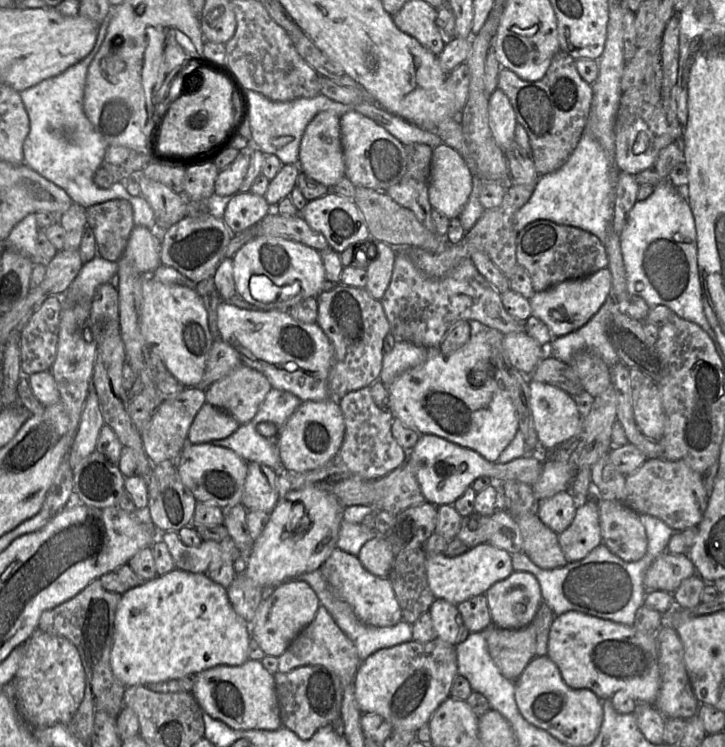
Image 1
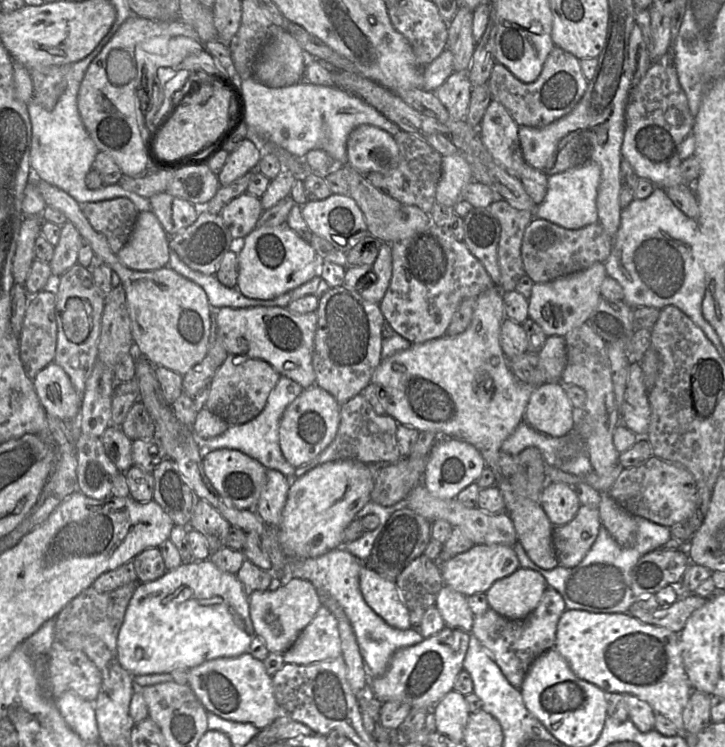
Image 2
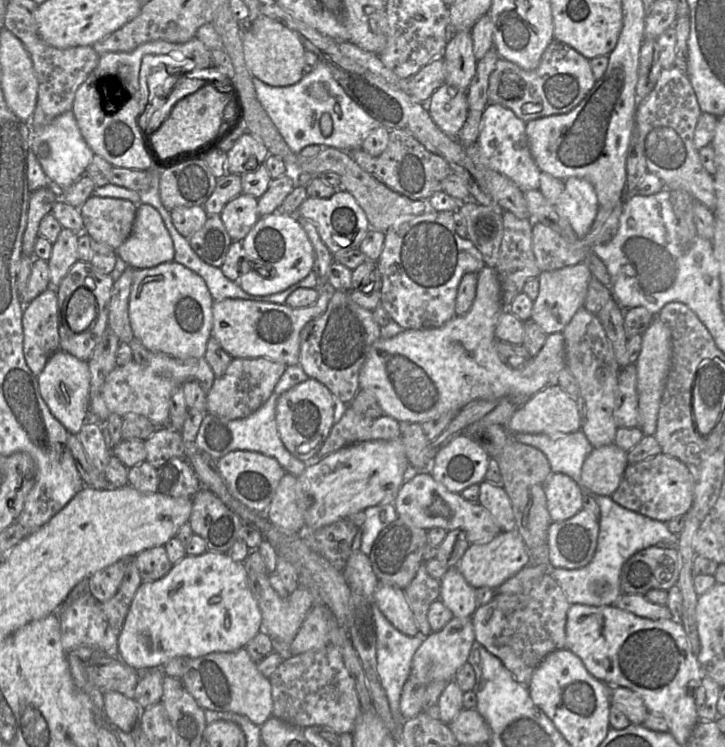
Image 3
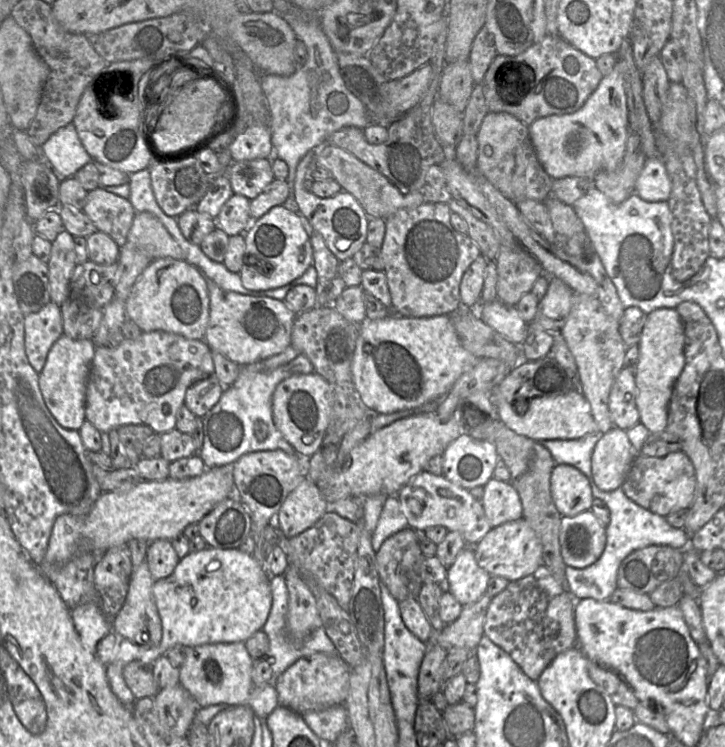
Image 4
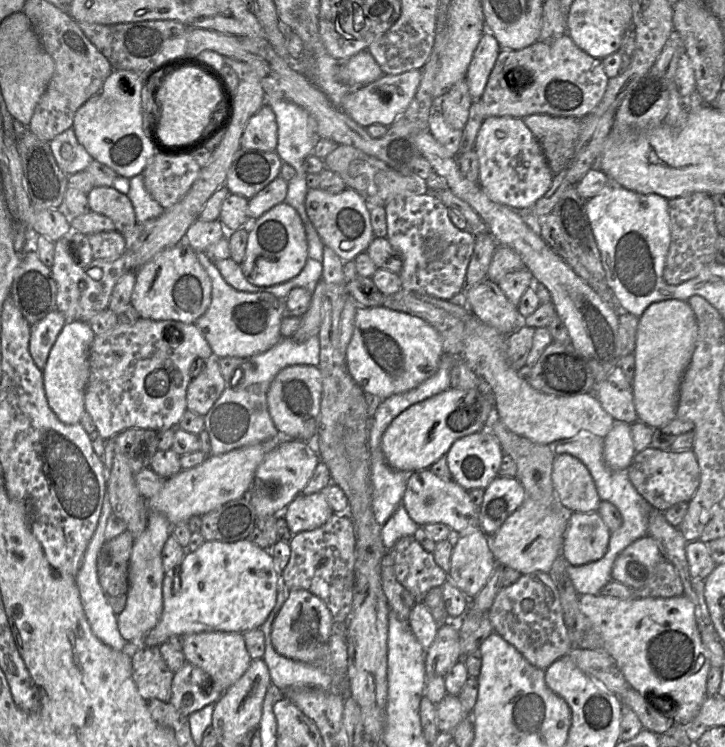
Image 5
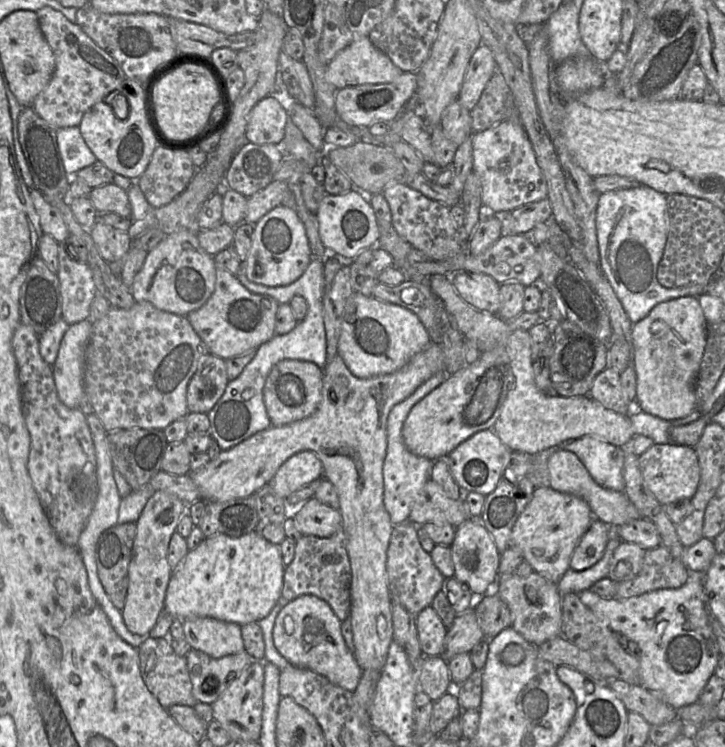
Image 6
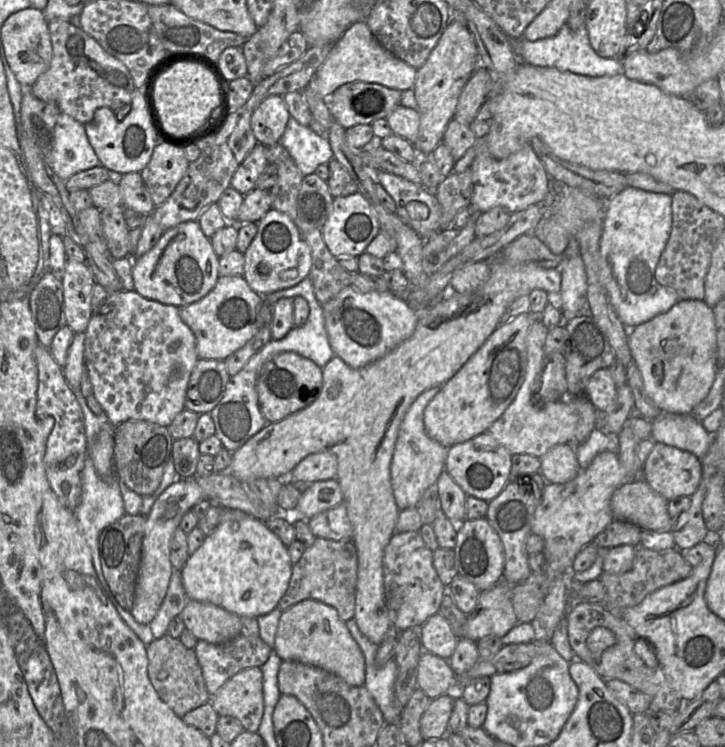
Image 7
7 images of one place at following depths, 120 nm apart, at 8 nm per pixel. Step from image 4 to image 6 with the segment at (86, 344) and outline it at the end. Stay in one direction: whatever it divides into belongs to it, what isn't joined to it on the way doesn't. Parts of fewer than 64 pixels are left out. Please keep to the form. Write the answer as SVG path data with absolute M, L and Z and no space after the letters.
M87 319L69 325L52 366L58 397L69 408L78 408L84 392L85 350L91 326Z

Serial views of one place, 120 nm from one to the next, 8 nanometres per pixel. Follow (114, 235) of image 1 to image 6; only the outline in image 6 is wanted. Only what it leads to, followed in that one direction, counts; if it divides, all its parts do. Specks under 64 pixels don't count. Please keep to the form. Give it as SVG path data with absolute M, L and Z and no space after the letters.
M114 183L92 188L89 199L98 213L116 213L124 218L131 218L131 205L127 191Z

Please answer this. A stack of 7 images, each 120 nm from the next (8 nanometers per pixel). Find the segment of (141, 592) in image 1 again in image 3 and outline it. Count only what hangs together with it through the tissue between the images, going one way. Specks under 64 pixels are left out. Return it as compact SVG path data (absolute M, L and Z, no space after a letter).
M206 551L198 556L186 555L178 563L174 564L164 577L146 581L137 590L124 625L118 637L119 659L127 666L142 672L162 668L169 660L174 657L198 658L213 652L233 652L245 646L261 632L262 615L257 600L251 592L248 582L247 569L241 562L233 561L226 553Z

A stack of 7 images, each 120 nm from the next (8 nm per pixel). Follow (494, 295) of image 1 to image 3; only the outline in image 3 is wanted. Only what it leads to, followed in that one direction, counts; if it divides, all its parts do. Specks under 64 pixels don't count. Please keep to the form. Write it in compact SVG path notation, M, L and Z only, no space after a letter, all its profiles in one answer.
M431 209L393 224L385 232L384 246L377 262L382 278L380 305L403 329L437 328L451 320L455 316L456 297L462 277L471 272L479 273L486 265L474 244L456 232L453 212Z

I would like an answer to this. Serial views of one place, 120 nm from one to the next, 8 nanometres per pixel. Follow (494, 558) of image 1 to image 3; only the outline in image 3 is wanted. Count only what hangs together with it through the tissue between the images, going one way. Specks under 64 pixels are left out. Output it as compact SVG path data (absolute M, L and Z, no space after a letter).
M516 530L501 531L488 542L470 544L456 565L466 582L475 589L497 589L507 579L531 563L531 555Z

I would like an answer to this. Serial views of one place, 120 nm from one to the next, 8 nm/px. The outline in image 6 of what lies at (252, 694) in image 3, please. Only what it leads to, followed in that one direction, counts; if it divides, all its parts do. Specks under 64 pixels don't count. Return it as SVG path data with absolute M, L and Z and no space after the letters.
M196 617L185 619L183 627L184 639L191 648L212 658L246 651L239 624L210 617Z

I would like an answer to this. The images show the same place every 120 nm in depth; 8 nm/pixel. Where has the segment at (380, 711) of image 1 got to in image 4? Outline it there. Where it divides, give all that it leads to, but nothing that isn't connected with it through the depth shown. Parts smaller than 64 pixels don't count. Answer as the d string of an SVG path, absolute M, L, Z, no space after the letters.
M485 593L477 601L463 606L458 618L446 624L440 632L432 631L427 643L437 643L447 651L453 647L474 651L484 635L484 620L491 599Z

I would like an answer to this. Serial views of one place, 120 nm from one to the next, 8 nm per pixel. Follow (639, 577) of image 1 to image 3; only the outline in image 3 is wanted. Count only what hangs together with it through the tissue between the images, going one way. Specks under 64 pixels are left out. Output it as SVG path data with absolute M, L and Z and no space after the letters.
M585 488L584 493L591 494L600 506L599 533L593 558L583 568L552 567L549 568L549 573L562 588L571 605L583 604L594 607L615 605L622 594L620 581L624 563L638 551L657 543L677 544L678 535L668 530L666 522L623 508L615 503L611 496L595 495Z

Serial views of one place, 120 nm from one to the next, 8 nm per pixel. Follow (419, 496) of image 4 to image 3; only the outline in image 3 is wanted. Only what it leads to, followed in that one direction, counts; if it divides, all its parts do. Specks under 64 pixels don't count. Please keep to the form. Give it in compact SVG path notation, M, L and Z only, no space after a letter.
M429 471L418 472L406 479L394 498L394 507L398 517L426 531L433 528L443 528L447 532L461 530L470 544L488 542L502 531L479 502L469 502L461 494L448 491Z

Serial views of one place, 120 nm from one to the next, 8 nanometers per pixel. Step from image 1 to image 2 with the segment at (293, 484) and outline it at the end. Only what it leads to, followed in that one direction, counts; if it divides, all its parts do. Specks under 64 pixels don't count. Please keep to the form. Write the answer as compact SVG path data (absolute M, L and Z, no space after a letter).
M362 393L357 394L340 405L340 423L334 440L313 460L296 468L294 477L292 477L291 480L304 475L315 467L326 462L345 459L357 460L365 464L393 463L398 461L402 458L396 436L398 425L398 422L390 415L378 415L365 396Z

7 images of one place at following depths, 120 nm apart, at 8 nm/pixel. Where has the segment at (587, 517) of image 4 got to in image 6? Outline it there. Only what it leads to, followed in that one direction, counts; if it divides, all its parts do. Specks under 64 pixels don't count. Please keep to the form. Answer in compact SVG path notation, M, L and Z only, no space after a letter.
M594 518L571 556L570 567L575 570L584 570L593 566L603 557L609 540L609 524Z

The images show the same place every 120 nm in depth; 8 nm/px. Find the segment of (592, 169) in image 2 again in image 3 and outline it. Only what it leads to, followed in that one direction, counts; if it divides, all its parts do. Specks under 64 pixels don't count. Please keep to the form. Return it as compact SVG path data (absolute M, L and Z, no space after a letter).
M570 177L564 180L564 190L554 207L566 218L579 238L591 229L597 216L599 203L594 186L587 180Z

